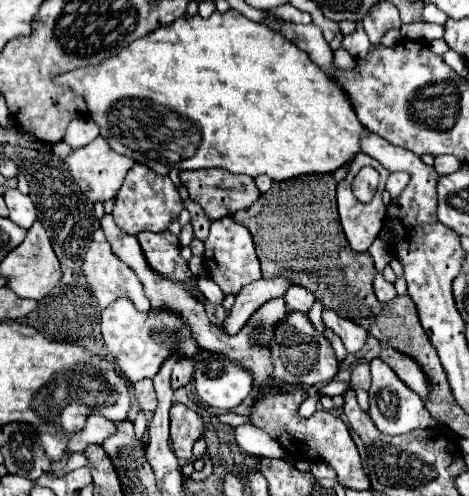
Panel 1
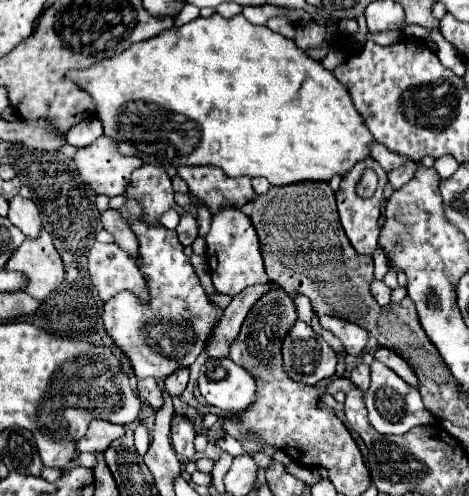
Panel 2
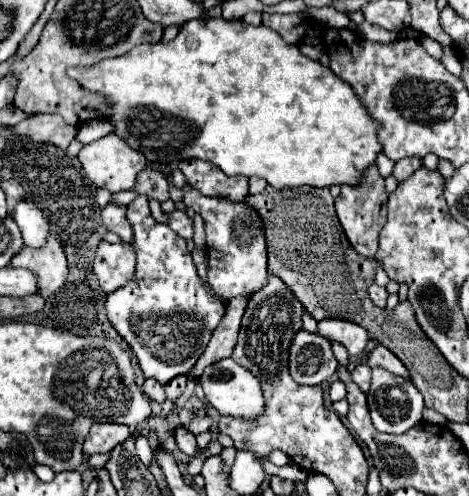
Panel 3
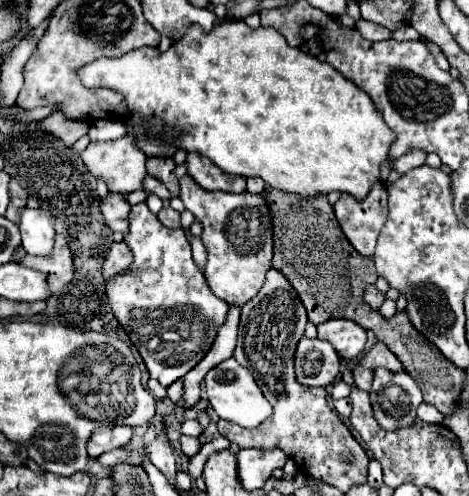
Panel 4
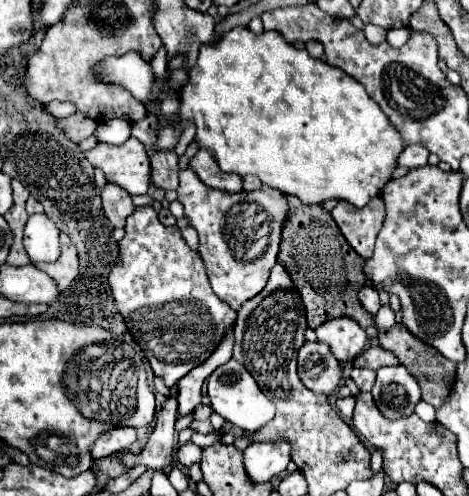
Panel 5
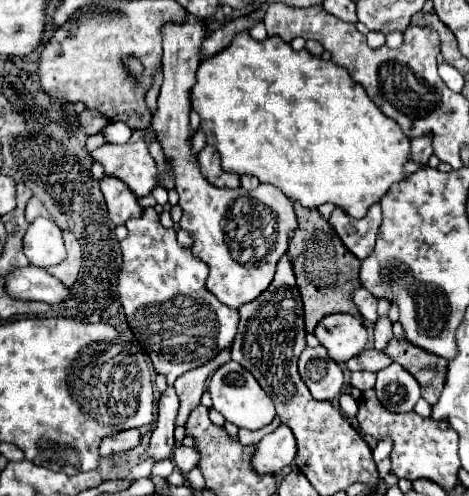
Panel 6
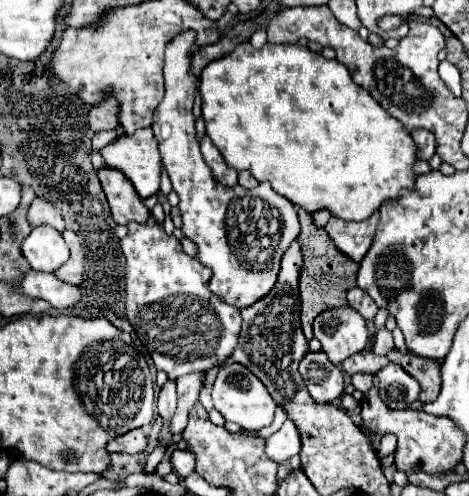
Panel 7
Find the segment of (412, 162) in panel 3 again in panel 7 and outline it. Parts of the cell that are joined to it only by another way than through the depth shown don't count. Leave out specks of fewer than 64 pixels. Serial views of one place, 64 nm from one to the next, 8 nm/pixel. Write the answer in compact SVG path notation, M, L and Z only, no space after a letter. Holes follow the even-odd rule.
M416 130L416 132L412 132L412 138L414 138L414 144L418 146L416 156L420 160L430 160L432 154L434 154L434 150L436 150L436 140L434 140L432 132L428 132L428 130Z

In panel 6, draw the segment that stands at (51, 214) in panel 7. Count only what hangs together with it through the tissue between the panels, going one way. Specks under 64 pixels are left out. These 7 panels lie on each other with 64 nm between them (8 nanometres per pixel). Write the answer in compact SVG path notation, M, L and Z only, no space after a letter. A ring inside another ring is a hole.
M32 196L32 198L28 200L28 204L26 204L26 220L32 222L36 216L46 216L46 218L50 218L50 214L48 214L46 208L40 204L40 200L36 200L36 196Z

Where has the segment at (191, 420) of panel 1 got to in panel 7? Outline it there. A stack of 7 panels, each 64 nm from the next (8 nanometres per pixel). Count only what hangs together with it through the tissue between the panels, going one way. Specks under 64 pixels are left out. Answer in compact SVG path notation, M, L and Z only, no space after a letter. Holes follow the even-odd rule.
M174 450L172 452L172 466L178 476L186 478L194 470L194 464L196 464L196 456L192 452L188 452L188 450Z

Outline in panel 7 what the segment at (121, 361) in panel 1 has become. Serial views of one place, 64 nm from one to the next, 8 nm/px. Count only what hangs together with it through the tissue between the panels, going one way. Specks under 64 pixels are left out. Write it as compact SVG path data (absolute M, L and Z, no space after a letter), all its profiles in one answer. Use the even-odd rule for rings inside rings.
M150 216L146 224L130 222L128 236L120 240L120 246L126 256L126 318L132 324L138 340L150 352L156 370L162 370L168 374L170 380L176 380L178 376L196 370L210 370L214 366L222 366L238 344L242 318L238 308L224 304L218 296L212 296L208 288L208 266L188 256L182 250L178 238L174 234L168 236L164 228L154 220L154 216Z

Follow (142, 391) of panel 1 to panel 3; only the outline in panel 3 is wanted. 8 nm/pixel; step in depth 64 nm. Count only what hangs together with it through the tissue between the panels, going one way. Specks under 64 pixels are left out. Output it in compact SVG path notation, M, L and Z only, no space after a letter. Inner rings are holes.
M152 378L144 380L144 384L142 384L142 392L144 392L150 400L154 400L154 402L164 402L164 400L166 400L162 384L160 384L158 380L152 380Z

